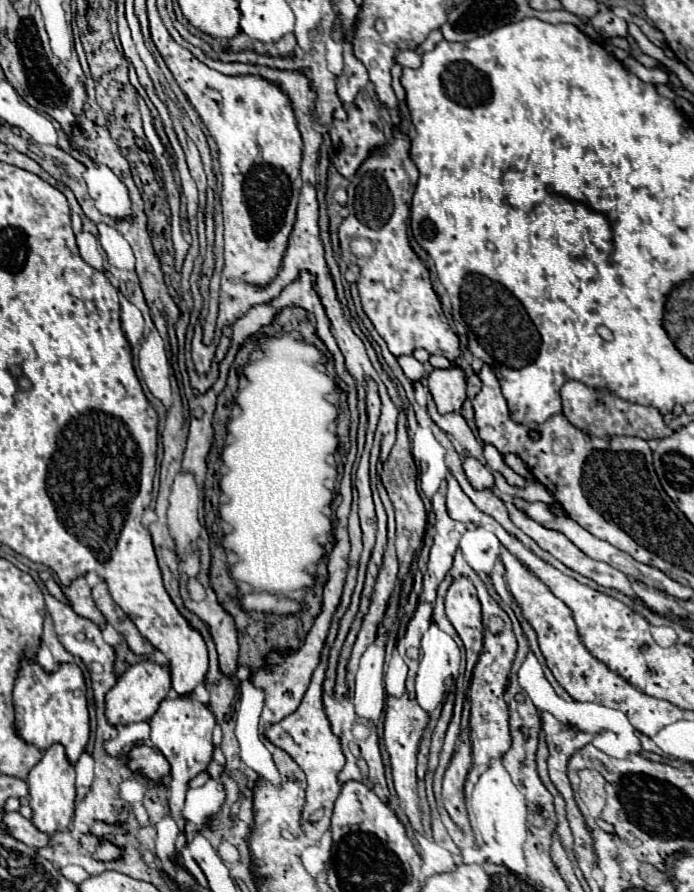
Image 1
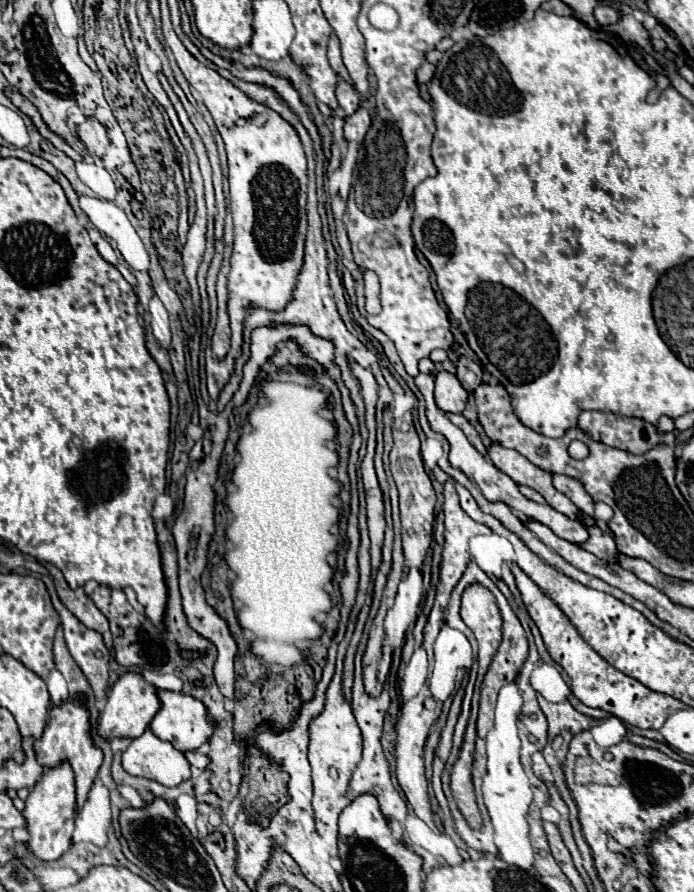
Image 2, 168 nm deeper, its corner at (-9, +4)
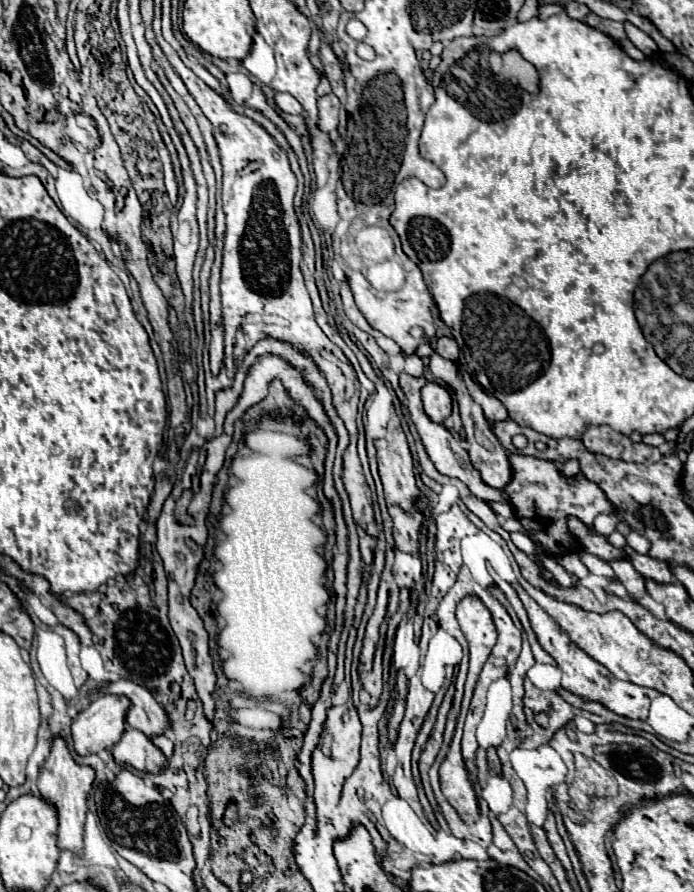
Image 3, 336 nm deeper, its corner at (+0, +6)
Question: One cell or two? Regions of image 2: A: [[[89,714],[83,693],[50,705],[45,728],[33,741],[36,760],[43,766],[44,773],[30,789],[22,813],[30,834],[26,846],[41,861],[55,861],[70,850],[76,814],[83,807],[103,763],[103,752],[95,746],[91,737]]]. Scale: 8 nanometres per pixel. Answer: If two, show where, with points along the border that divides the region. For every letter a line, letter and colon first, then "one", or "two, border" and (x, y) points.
A: two, border (44, 769), (56, 765), (62, 759), (71, 766), (75, 785), (75, 801), (79, 809)

